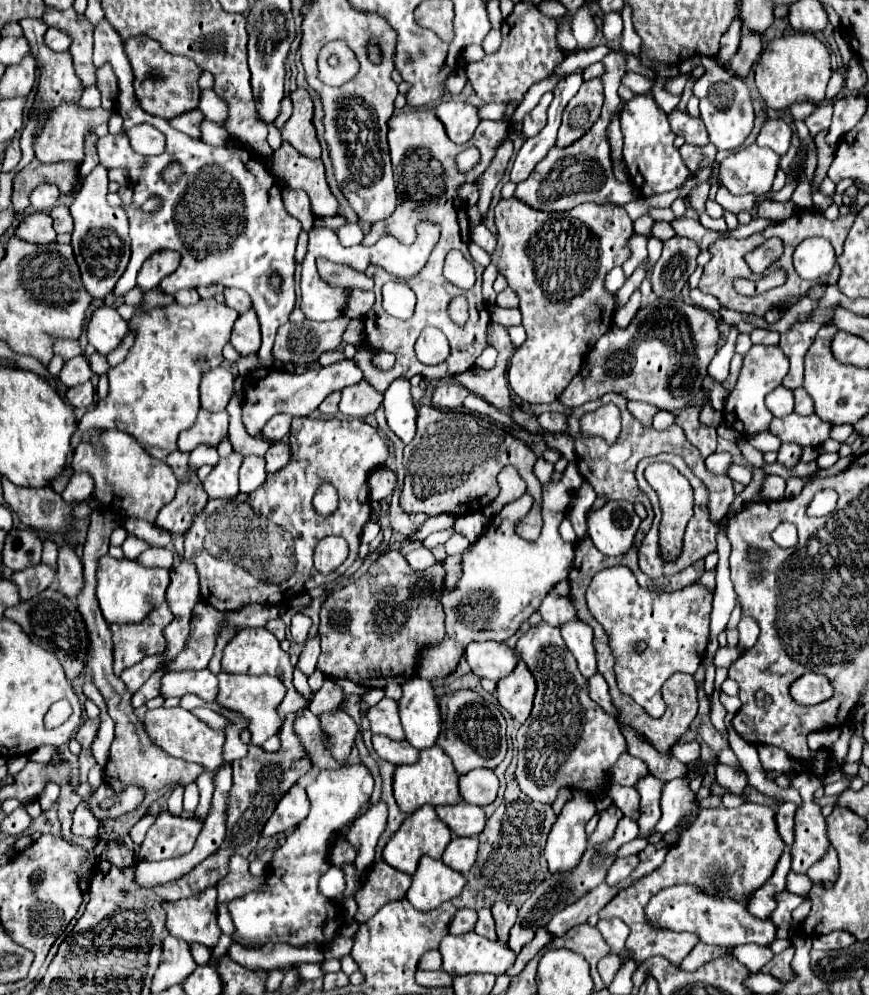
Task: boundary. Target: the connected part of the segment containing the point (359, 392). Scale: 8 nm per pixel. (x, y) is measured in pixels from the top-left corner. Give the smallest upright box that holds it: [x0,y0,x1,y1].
[339,378,383,418]

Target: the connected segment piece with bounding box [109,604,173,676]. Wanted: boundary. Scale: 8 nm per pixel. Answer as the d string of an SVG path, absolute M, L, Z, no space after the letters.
M159 606L139 624L109 624L113 632L113 658L115 658L115 674L121 676L125 668L137 664L145 656L159 654L165 650L163 628L173 620L171 610Z

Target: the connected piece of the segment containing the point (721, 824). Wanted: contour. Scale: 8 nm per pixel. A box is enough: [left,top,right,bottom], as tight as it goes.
[599,802,785,964]

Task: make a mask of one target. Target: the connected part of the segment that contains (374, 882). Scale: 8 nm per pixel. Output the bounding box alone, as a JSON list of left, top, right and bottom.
[357,862,411,922]

